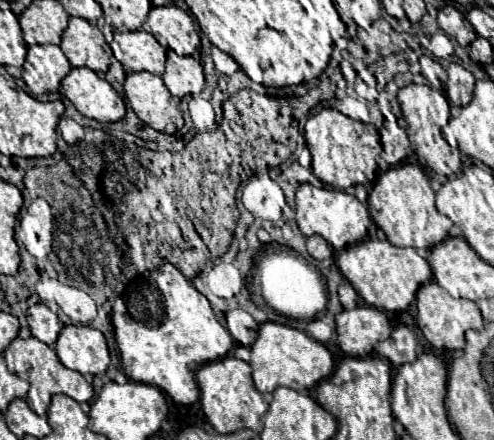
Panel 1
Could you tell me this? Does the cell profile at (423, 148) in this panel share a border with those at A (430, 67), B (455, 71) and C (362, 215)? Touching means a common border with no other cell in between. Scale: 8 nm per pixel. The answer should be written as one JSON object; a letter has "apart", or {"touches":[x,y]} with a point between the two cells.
{"A":{"touches":[436,88]},"B":{"touches":[447,99]},"C":"apart"}

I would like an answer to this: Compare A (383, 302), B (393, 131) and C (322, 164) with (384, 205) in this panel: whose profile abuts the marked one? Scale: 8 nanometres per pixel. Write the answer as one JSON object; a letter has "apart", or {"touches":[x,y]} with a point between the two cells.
{"A":{"touches":[402,246]},"B":{"touches":[395,165]},"C":{"touches":[376,178]}}

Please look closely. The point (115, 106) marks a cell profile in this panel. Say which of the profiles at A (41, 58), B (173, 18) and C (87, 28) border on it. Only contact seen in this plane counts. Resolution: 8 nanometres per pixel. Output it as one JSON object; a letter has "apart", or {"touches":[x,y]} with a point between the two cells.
{"A":{"touches":[63,78]},"B":"apart","C":{"touches":[89,68]}}

